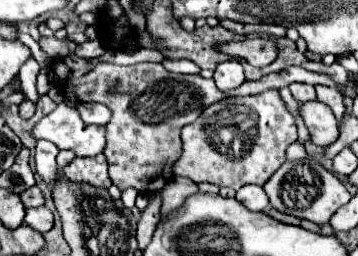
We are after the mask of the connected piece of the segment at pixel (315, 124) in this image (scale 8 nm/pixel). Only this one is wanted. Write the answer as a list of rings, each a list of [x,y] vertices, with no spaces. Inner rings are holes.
[[[318,100],[306,102],[300,106],[302,118],[308,126],[310,132],[310,140],[316,146],[330,146],[338,140],[338,120],[334,118],[334,114],[330,112],[330,108]]]

